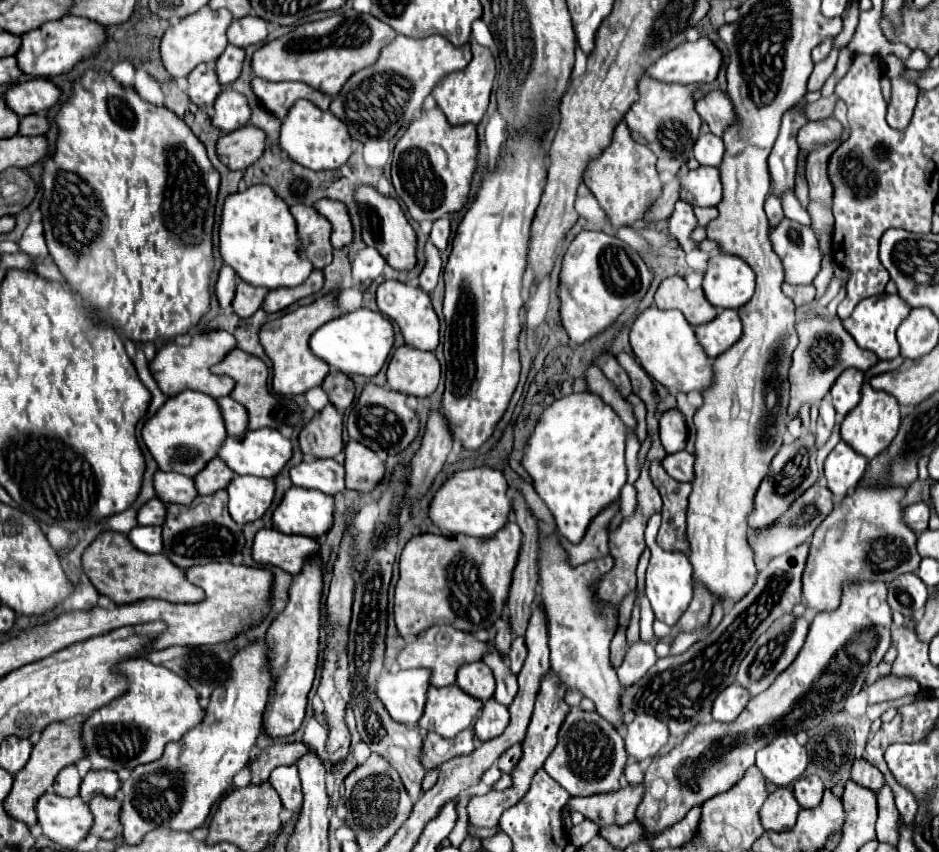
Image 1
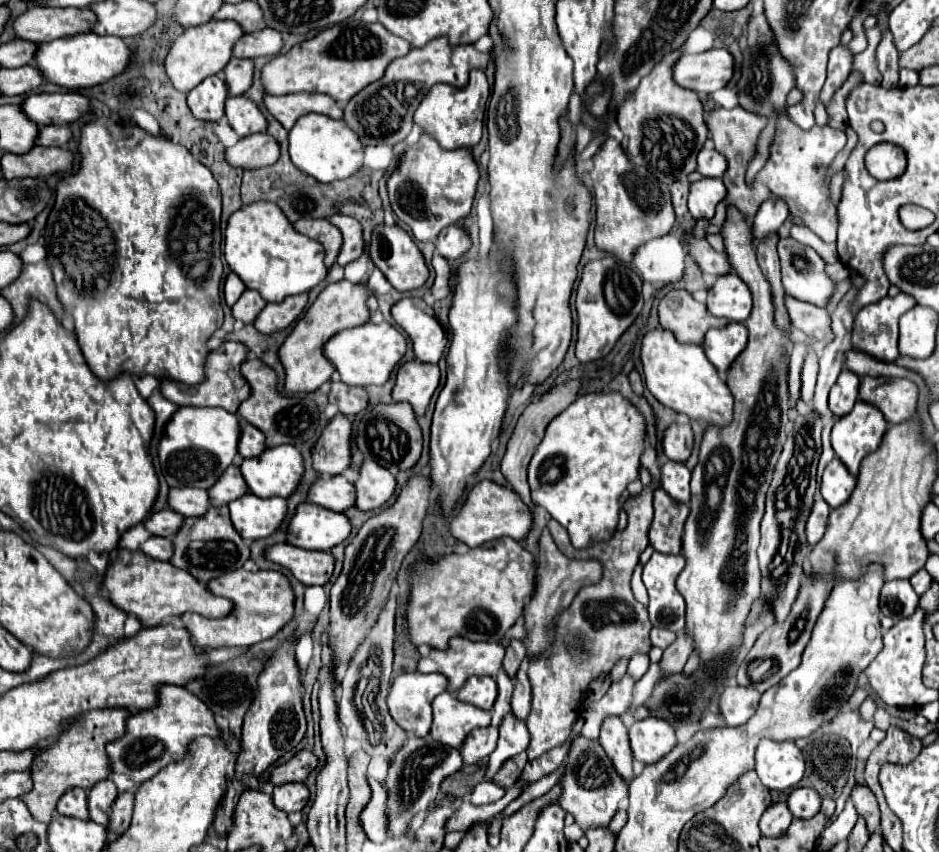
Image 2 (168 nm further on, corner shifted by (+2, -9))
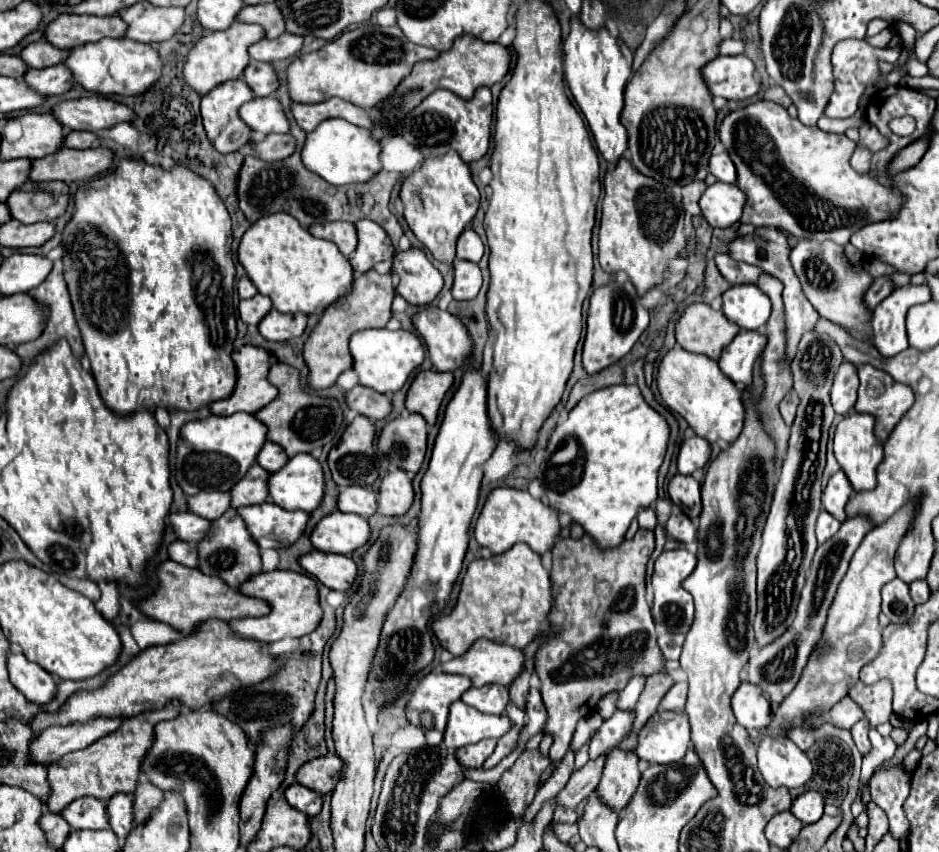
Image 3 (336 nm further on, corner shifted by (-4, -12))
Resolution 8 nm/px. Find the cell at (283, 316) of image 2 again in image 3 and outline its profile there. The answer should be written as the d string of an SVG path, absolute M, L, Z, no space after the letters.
M272 308L264 316L264 320L258 324L258 328L260 328L260 334L266 340L286 342L286 340L296 338L296 336L300 336L304 332L306 320L308 320L308 316L302 314L302 312L296 312L296 314L280 314L278 310Z

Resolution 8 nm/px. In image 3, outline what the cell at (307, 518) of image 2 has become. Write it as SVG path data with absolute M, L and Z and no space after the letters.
M340 510L324 516L310 534L310 540L320 552L352 554L356 548L364 546L370 538L370 528L366 518L356 514L344 514Z

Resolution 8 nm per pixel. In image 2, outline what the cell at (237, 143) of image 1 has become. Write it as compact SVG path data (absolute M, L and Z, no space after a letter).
M268 133L242 137L234 147L226 149L226 161L242 169L258 169L272 165L280 157L278 141Z

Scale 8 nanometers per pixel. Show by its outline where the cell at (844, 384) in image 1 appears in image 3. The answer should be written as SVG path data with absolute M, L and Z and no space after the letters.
M844 362L840 364L840 370L832 384L832 406L836 414L848 414L856 404L856 392L858 392L858 370L854 364Z

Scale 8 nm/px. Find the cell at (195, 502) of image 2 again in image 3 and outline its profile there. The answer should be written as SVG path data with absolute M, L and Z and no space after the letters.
M200 492L196 496L188 496L188 510L196 512L206 520L220 518L230 508L228 492Z

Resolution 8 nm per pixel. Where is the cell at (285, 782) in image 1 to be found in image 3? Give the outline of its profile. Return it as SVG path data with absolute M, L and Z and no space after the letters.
M290 784L286 790L284 790L284 796L288 800L288 804L308 816L316 816L322 808L322 794L302 786L302 784Z

